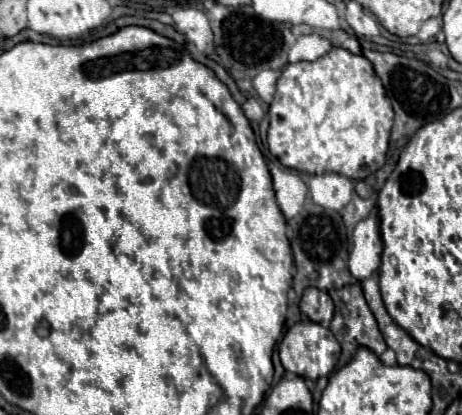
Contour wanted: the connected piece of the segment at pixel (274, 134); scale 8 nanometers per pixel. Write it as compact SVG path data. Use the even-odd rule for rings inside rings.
M335 47L317 61L285 65L269 119L269 151L283 167L309 175L339 173L359 181L385 165L393 109L387 89L363 55Z

